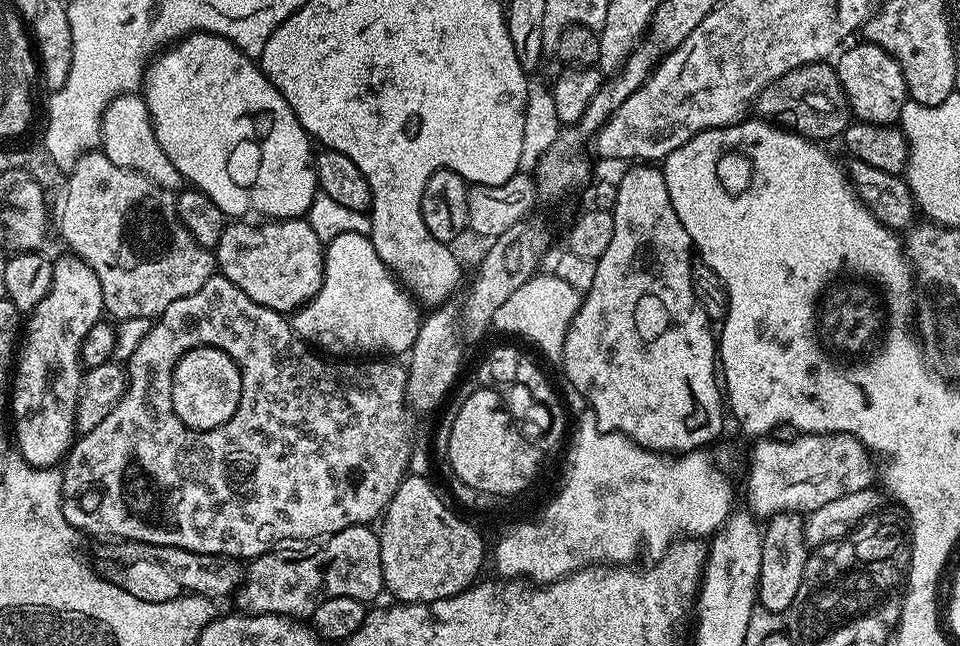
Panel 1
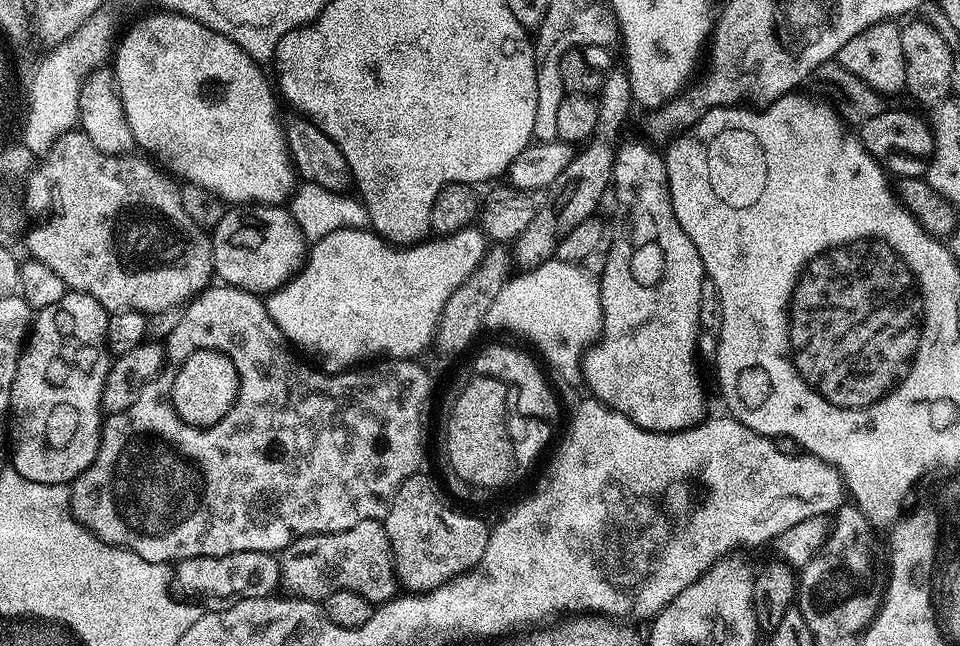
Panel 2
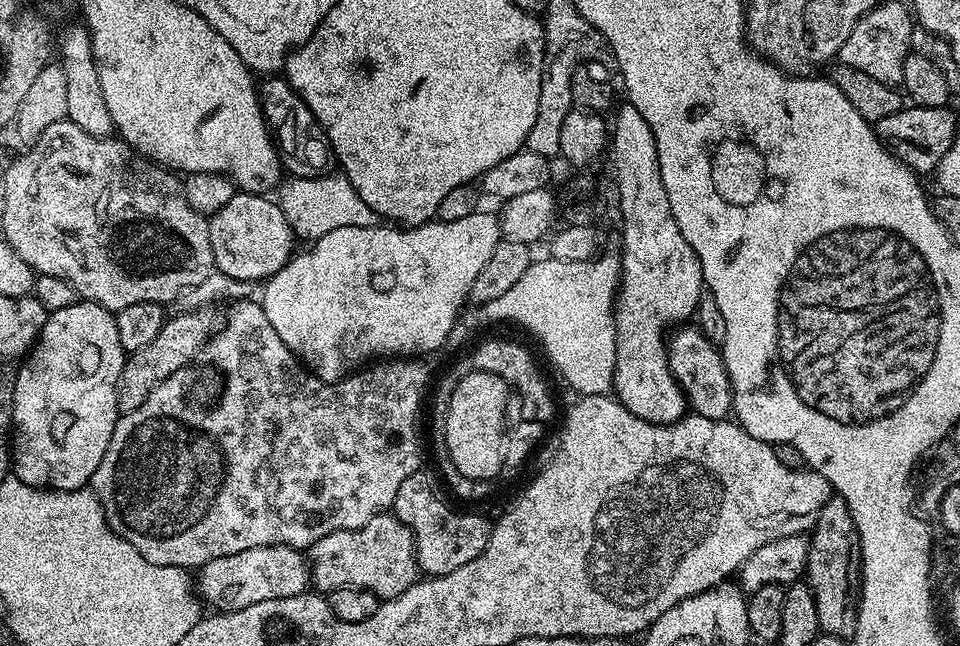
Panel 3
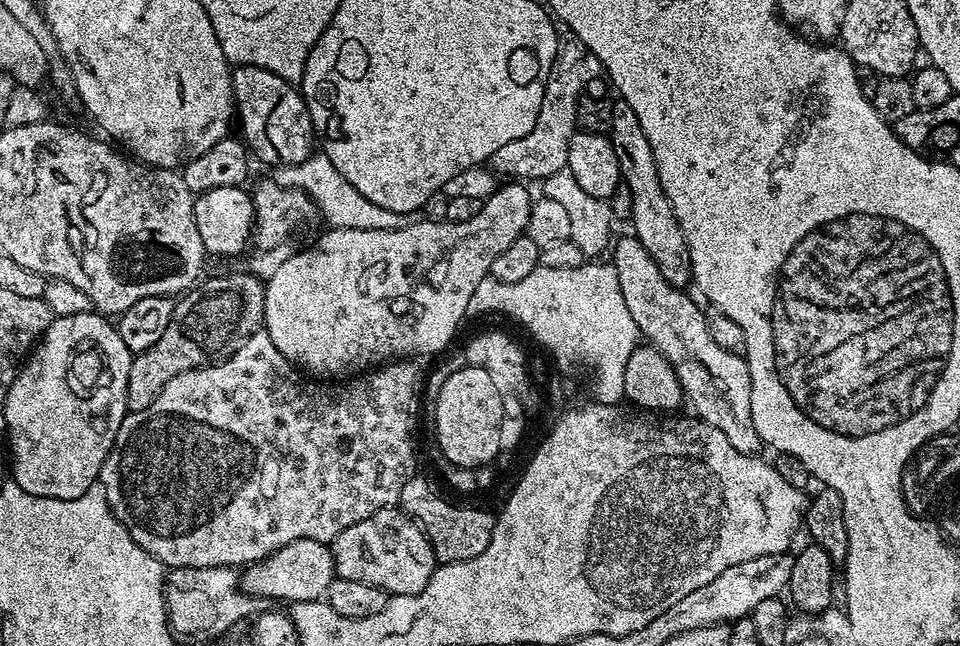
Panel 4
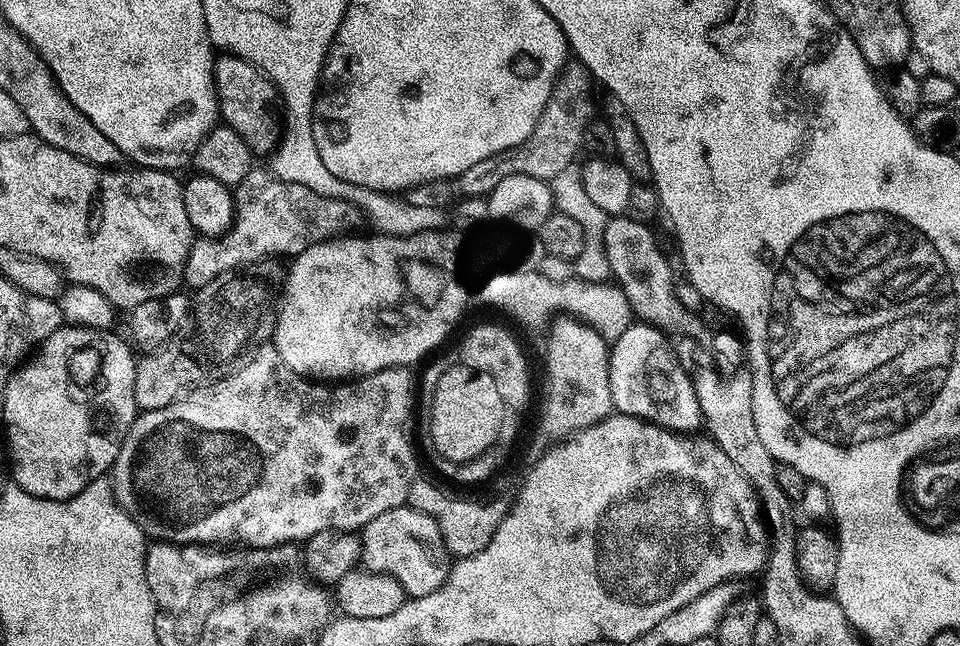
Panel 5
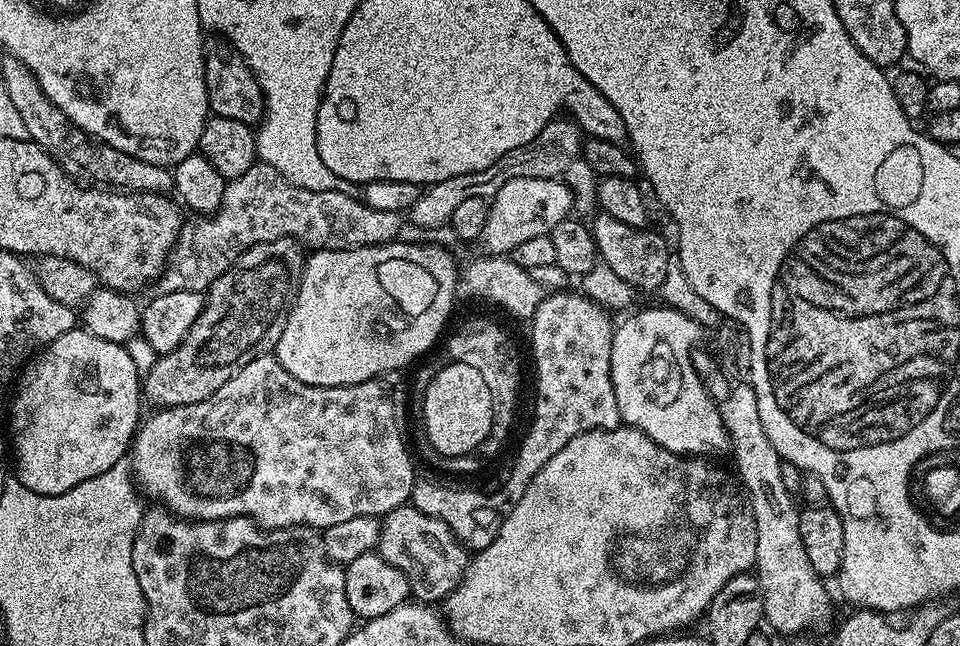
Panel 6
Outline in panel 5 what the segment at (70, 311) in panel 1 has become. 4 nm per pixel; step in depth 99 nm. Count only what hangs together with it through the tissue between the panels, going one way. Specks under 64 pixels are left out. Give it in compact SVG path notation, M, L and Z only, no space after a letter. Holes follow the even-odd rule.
M62 326L8 379L2 400L4 424L8 427L8 456L12 459L11 479L26 494L47 500L69 500L90 482L101 479L115 464L138 409L134 398L137 357L114 333L102 328Z

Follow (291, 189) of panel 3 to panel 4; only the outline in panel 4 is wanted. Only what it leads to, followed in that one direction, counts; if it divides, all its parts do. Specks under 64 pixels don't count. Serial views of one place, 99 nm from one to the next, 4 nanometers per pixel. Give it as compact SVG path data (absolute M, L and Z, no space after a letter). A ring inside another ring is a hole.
M316 154L311 160L291 166L280 166L276 170L276 183L305 192L316 204L319 219L324 219L329 229L396 231L410 223L409 213L385 210L382 206L374 206L370 198L362 198L362 194L358 194L358 190L354 190L354 186L350 186L350 182L346 182L346 178L338 174L338 170L334 170L334 162L324 159L323 155Z

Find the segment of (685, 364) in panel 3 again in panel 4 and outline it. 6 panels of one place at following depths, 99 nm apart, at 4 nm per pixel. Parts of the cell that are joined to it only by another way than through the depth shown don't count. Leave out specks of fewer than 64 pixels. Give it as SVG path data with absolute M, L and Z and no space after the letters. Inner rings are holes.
M627 234L620 241L615 241L610 252L610 263L612 269L618 274L619 285L622 290L623 301L630 310L631 317L637 324L639 335L651 347L656 348L670 362L674 374L680 383L680 391L683 399L692 403L692 408L699 419L705 420L714 430L722 430L723 436L742 454L751 456L759 453L762 448L762 441L758 430L754 430L754 414L750 414L750 370L748 361L743 355L731 352L728 348L723 348L716 341L716 336L712 333L712 328L708 325L708 320L704 317L704 312L687 296L687 291L676 288L666 278L662 278L662 270L658 270L658 262L650 258L646 246L634 235Z

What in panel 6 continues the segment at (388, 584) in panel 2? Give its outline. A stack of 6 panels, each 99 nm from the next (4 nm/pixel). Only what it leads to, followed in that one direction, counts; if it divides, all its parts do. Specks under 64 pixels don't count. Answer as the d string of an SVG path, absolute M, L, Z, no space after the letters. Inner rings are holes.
M411 506L395 508L383 517L378 551L390 566L398 566L398 570L406 574L409 593L417 601L431 606L448 599L464 579L470 563L469 549L460 543L446 522L430 518Z

